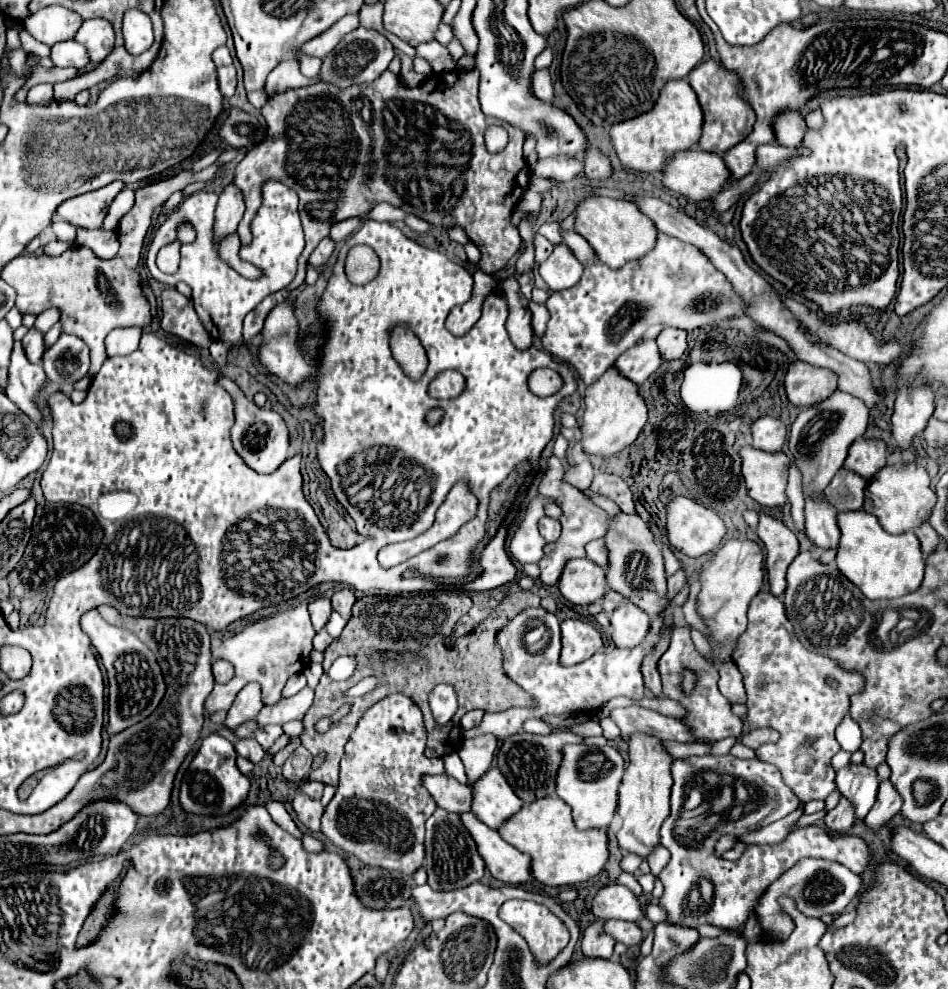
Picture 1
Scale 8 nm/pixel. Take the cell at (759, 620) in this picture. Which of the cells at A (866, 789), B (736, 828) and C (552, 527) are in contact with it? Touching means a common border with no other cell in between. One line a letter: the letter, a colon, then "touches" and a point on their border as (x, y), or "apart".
A: touches (834, 780)
B: touches (783, 779)
C: apart

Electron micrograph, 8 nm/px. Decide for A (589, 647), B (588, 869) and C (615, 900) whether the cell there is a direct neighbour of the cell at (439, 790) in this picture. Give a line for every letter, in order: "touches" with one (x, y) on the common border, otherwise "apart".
A: apart
B: apart
C: apart

